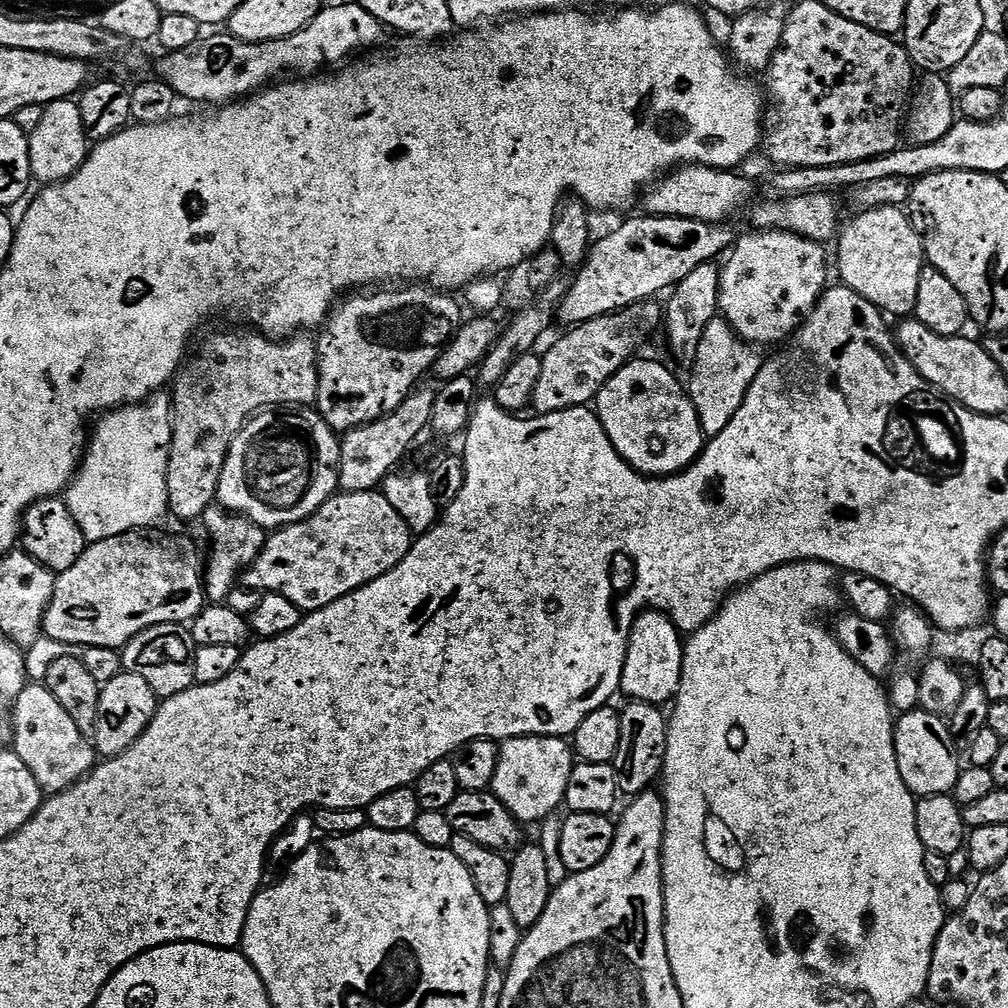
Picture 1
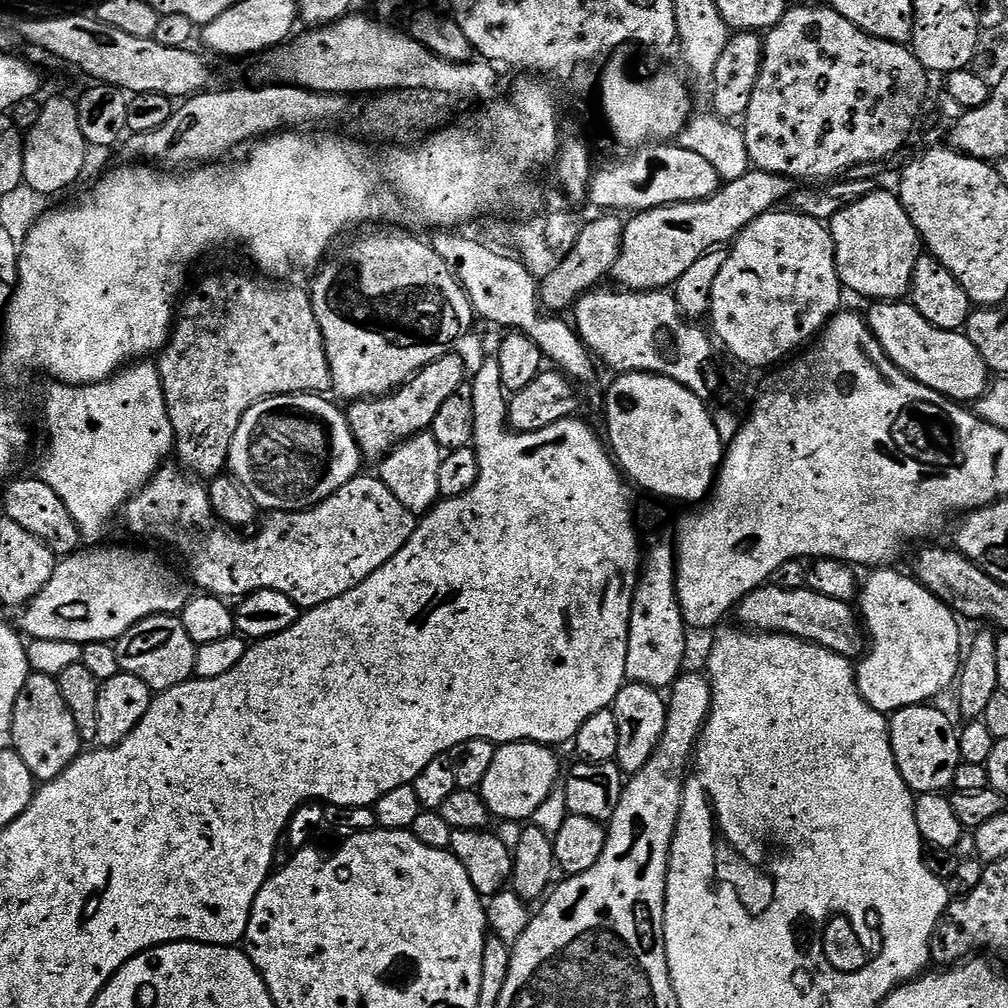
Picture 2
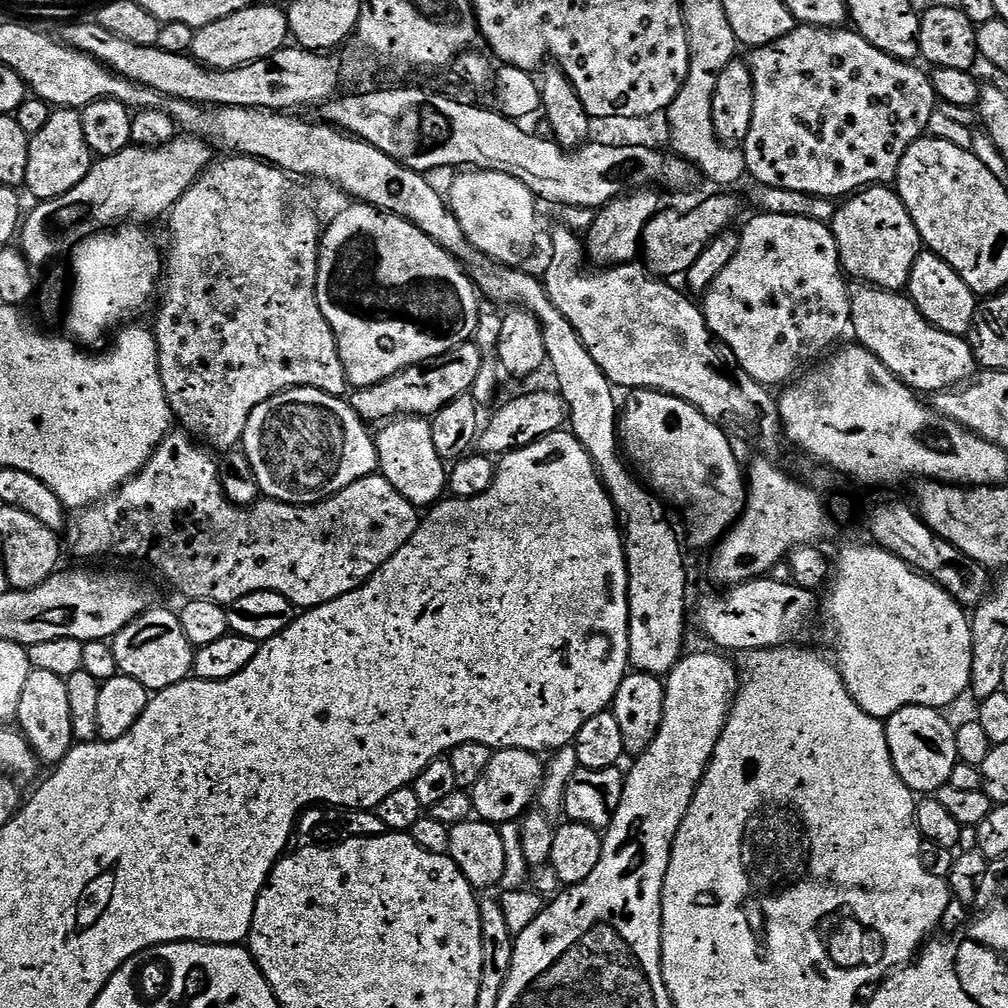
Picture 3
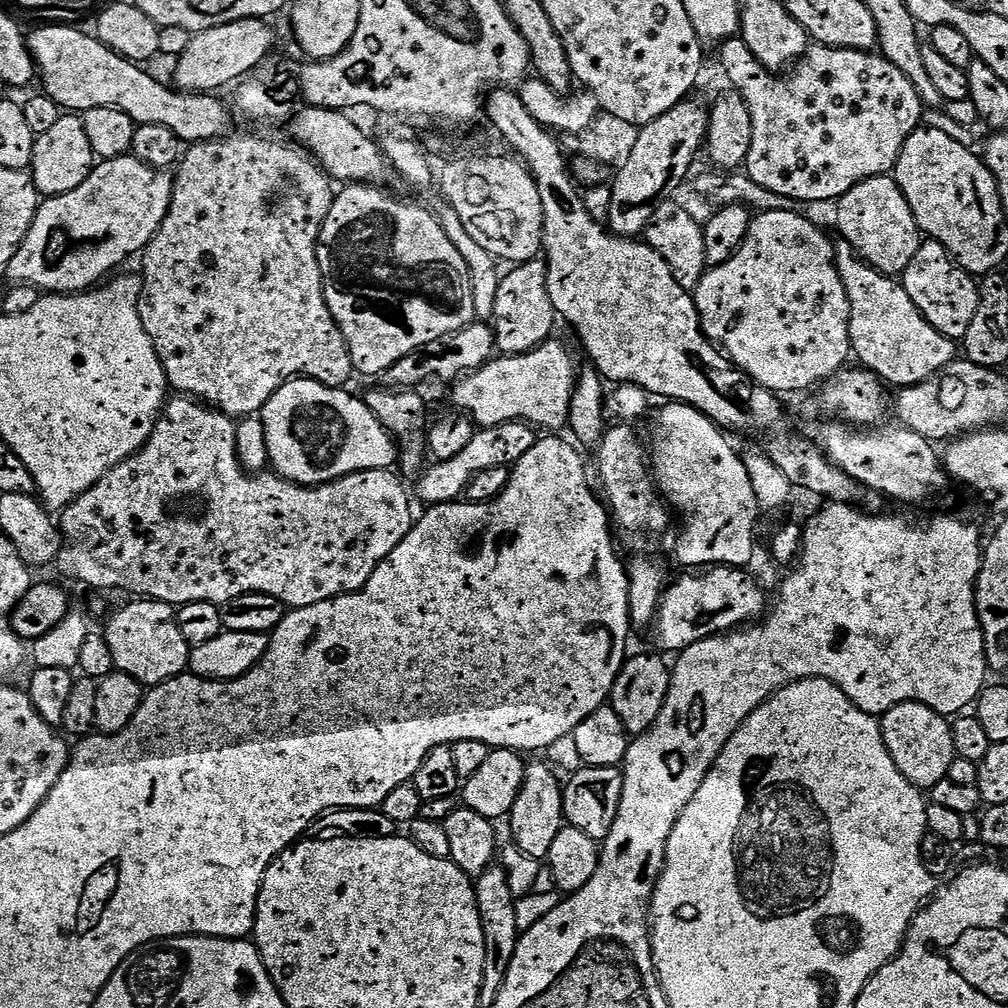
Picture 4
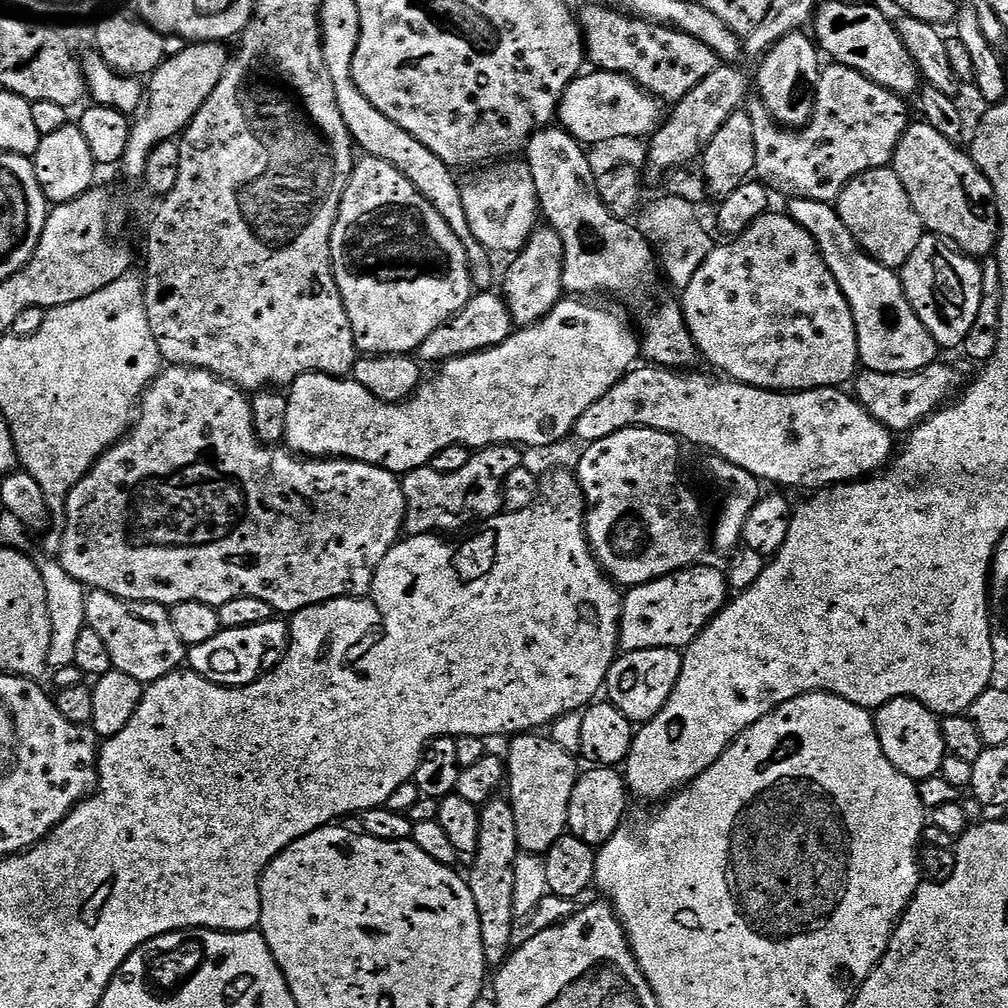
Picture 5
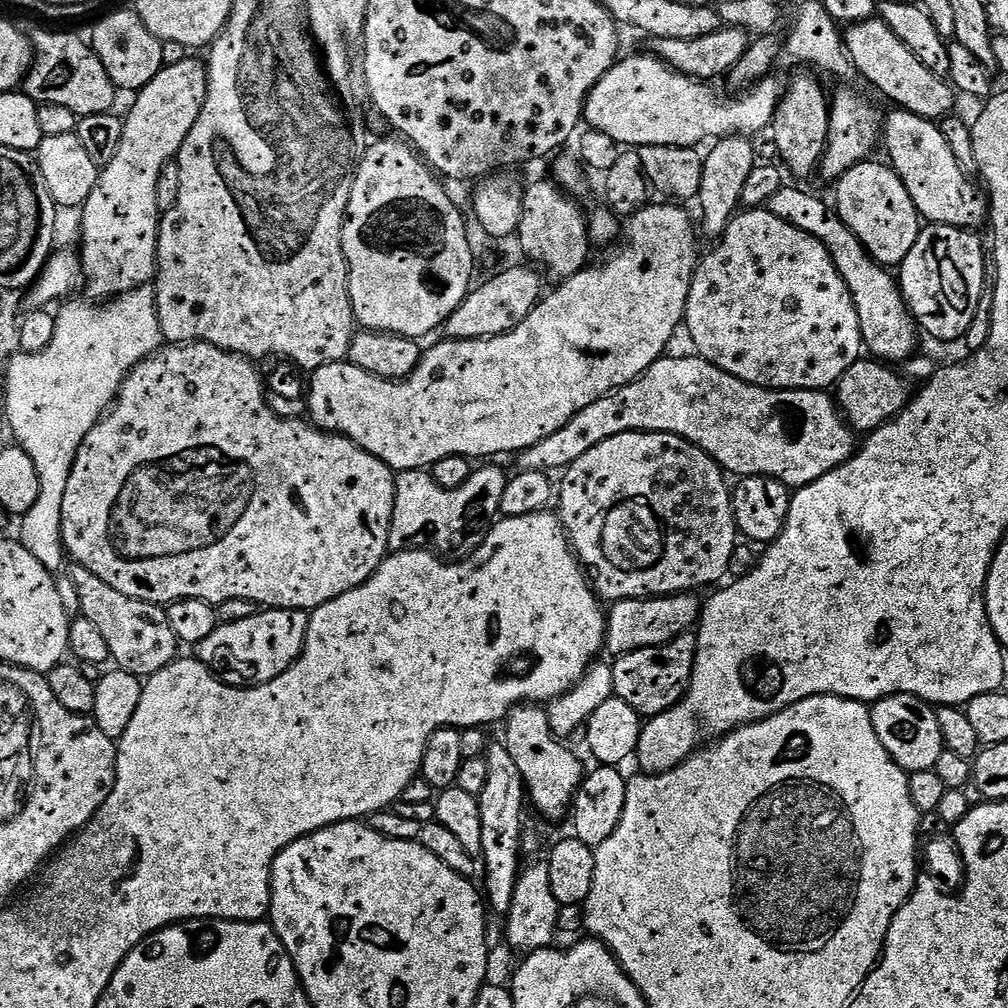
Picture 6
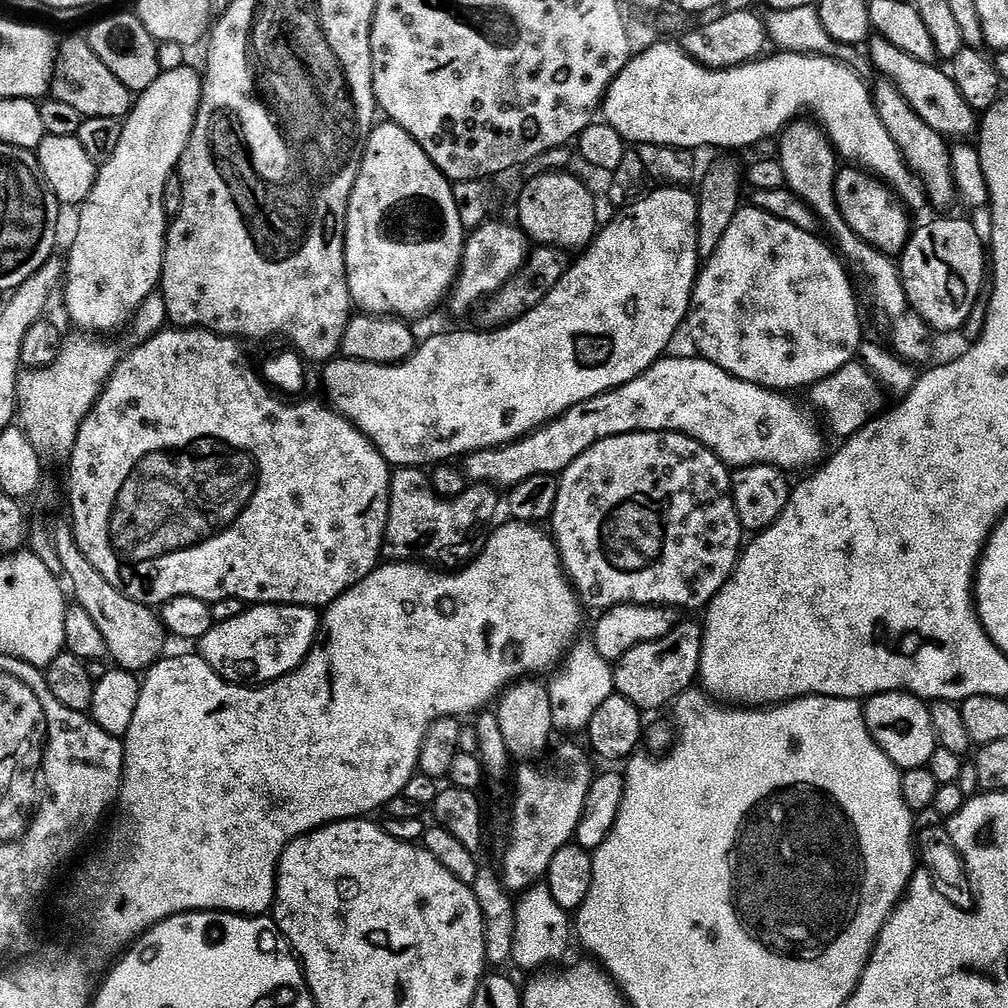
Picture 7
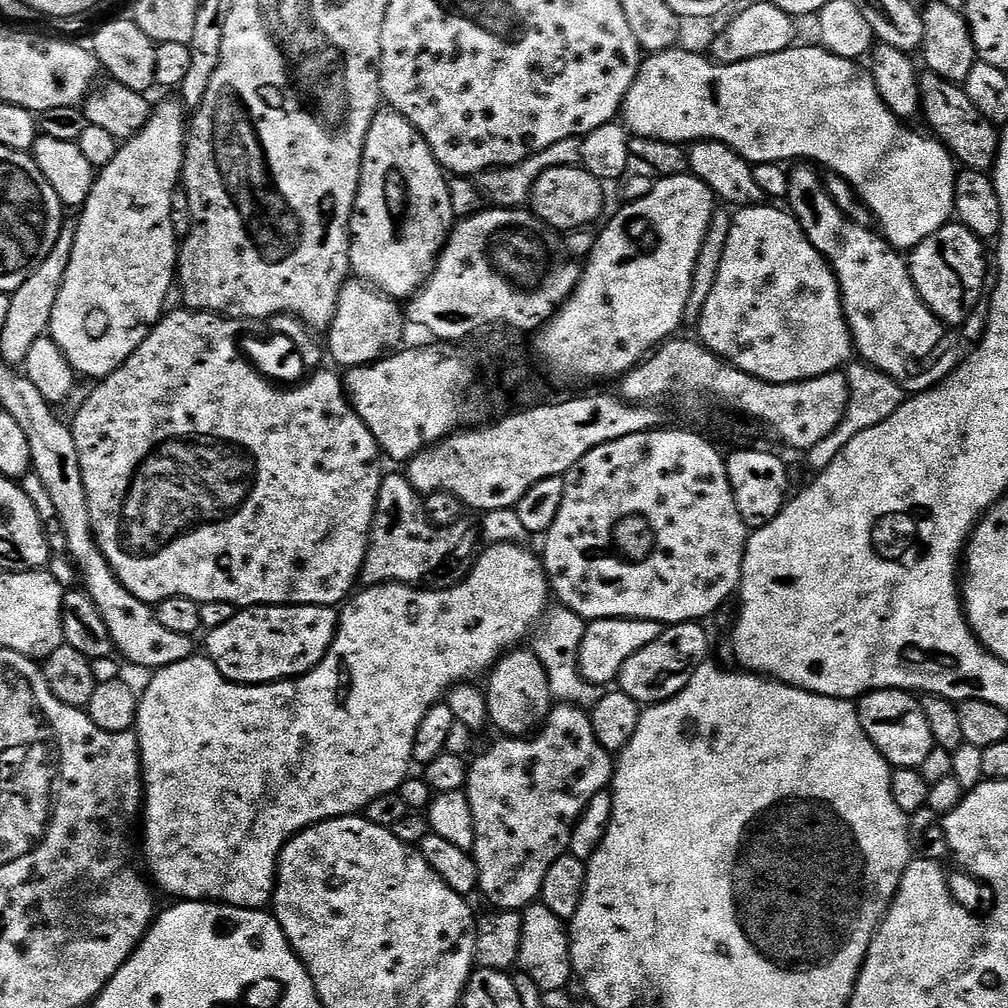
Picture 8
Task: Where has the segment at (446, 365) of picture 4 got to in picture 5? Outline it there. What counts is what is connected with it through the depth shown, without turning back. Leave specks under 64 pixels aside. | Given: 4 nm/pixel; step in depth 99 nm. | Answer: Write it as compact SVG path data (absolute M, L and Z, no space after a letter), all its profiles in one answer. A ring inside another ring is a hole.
M496 290L477 291L466 302L459 316L453 316L448 323L434 330L434 334L430 334L426 342L420 344L418 356L425 365L436 366L454 356L462 356L465 352L485 352L488 348L506 342L506 338L510 338L513 331L512 315L503 295Z

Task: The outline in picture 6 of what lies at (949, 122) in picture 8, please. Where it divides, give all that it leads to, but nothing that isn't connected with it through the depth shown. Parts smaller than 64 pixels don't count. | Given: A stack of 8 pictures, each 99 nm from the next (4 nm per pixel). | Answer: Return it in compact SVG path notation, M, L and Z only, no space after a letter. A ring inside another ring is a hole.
M879 18L871 20L857 20L856 23L847 25L843 33L844 43L848 45L848 53L858 66L861 77L869 80L882 95L888 100L893 100L897 109L913 112L922 118L939 122L953 111L952 108L958 99L951 83L943 76L935 76L909 48L898 39L898 34L886 26L886 22Z

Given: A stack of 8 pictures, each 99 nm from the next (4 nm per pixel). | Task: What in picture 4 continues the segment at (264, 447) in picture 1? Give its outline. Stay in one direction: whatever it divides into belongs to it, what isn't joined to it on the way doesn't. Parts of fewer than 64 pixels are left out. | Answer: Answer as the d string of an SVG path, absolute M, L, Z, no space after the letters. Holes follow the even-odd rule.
M303 378L287 380L287 382L264 403L258 415L261 422L264 423L266 450L268 451L268 462L271 471L275 472L277 476L280 476L284 480L289 480L291 484L303 484L305 488L316 488L320 484L329 484L335 480L341 480L343 476L349 476L355 472L388 470L397 463L398 449L396 441L392 439L392 433L382 426L382 422L372 413L370 406L364 403L359 395L351 396L348 390L344 388L328 388L325 384L320 384L317 380L306 380Z

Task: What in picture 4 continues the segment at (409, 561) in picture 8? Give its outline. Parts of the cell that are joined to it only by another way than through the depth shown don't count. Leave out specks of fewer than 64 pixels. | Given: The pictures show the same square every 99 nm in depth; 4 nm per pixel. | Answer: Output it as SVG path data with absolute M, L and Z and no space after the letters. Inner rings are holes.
M513 422L510 424L499 424L493 428L480 428L476 430L467 443L466 448L458 452L454 458L449 460L437 460L431 466L425 467L424 471L420 473L418 479L415 481L416 492L414 488L414 496L424 503L424 506L431 506L434 504L450 504L459 501L465 495L468 484L472 478L483 472L484 470L494 470L495 467L509 467L516 464L522 458L522 454L526 454L526 450L530 450L536 445L538 439L538 432L531 424L523 422Z

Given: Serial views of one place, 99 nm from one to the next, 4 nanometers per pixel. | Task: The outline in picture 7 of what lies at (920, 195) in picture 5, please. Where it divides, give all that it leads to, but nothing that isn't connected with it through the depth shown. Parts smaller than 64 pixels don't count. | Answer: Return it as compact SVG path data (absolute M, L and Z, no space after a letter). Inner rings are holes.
M880 78L877 79L875 88L871 89L872 101L876 103L878 118L882 118L882 126L886 126L886 131L890 133L890 138L898 146L898 150L903 154L904 160L917 177L922 178L922 183L926 191L927 199L936 208L944 208L951 200L957 199L956 187L952 181L952 154L950 144L945 137L938 135L902 98L902 94L894 86L894 82Z

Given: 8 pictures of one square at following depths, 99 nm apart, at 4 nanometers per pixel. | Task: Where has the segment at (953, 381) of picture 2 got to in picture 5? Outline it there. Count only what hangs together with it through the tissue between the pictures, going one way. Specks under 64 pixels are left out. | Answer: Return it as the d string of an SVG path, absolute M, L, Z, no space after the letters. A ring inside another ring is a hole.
M798 196L789 199L787 203L787 216L798 222L798 226L802 226L814 238L826 266L834 274L852 308L860 364L870 372L902 374L917 372L937 363L938 349L934 338L928 333L926 326L922 326L918 314L911 308L899 275L893 269L882 266L869 252L864 251L854 234L846 230L846 222L842 222L829 201Z

